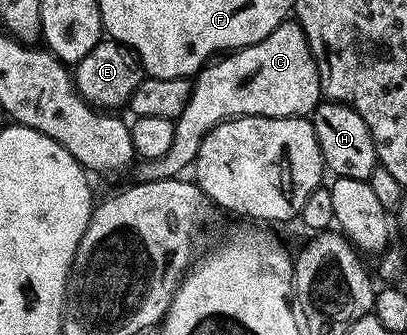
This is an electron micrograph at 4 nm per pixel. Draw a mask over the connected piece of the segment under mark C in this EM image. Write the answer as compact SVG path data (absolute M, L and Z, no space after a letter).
M286 20L271 32L262 42L254 46L244 46L242 50L234 50L210 61L201 67L199 73L192 79L193 91L189 97L187 108L174 121L174 143L163 156L158 159L142 161L136 167L136 177L140 181L163 180L184 175L185 169L192 167L197 161L199 144L203 144L203 136L211 132L221 122L229 118L246 118L247 116L263 116L264 118L300 118L312 115L313 109L323 100L319 68L313 58L311 48L307 44L307 36L296 20Z

